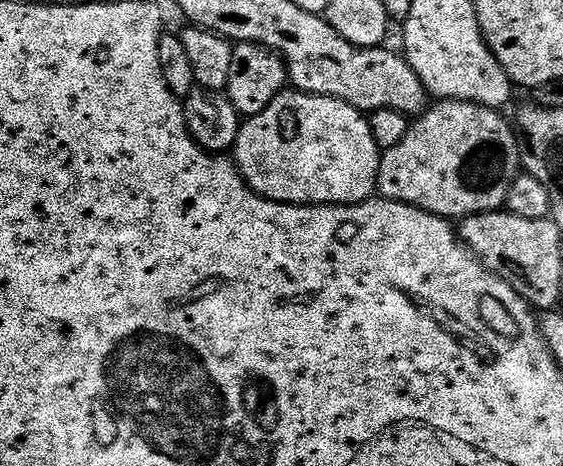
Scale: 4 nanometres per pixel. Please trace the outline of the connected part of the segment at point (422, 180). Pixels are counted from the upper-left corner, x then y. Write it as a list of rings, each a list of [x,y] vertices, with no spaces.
[[[438,101],[437,103],[431,104],[426,112],[421,114],[421,116],[411,124],[408,135],[404,135],[404,139],[400,139],[400,143],[396,143],[396,147],[385,150],[385,152],[379,156],[377,196],[387,201],[411,205],[417,209],[428,211],[437,217],[445,217],[447,219],[455,219],[454,217],[456,217],[456,219],[463,219],[465,217],[476,216],[478,213],[501,210],[508,199],[508,191],[512,187],[512,183],[518,178],[518,174],[522,169],[522,146],[520,144],[519,134],[516,132],[515,126],[511,124],[511,122],[510,126],[502,116],[503,114],[499,112],[499,110],[489,109],[483,105],[477,105],[476,103]]]

